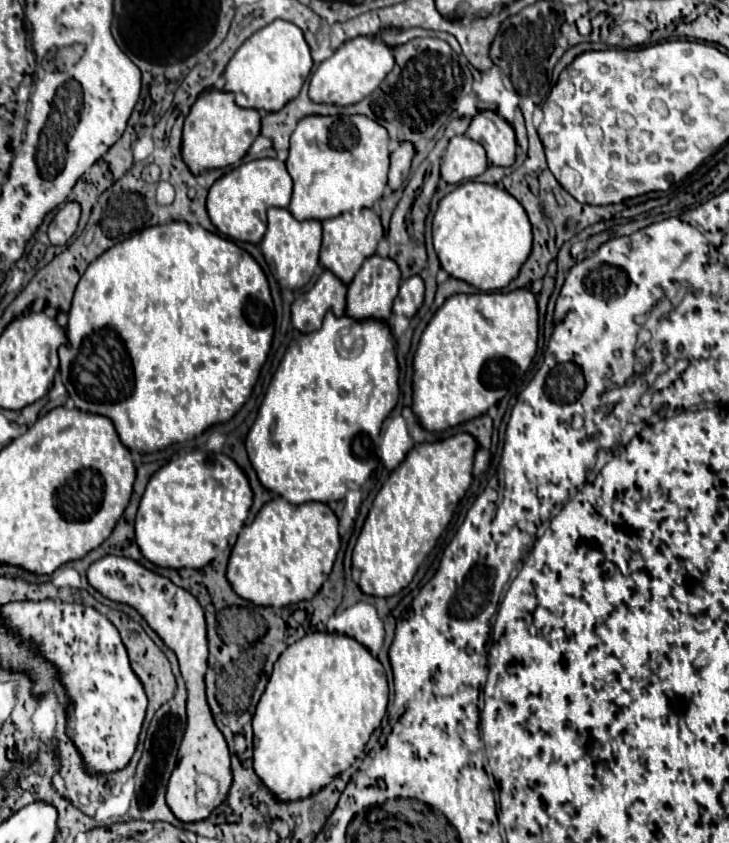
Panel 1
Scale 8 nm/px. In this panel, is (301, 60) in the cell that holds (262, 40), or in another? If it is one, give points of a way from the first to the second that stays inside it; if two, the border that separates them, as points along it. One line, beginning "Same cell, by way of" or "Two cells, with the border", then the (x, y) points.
Same cell, by way of (279, 47)

